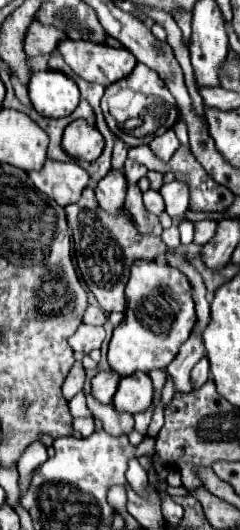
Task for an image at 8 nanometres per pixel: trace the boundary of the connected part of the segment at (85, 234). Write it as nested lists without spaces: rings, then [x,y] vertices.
[[[90,186],[84,190],[80,202],[74,202],[66,206],[64,210],[66,210],[68,226],[72,228],[72,234],[74,234],[74,250],[76,250],[78,268],[90,292],[96,296],[98,304],[106,312],[124,312],[126,310],[124,288],[130,276],[130,266],[136,260],[156,260],[156,256],[166,254],[168,246],[162,242],[160,236],[140,234],[134,222],[124,212],[124,208],[118,214],[108,214],[106,210],[102,210]]]

